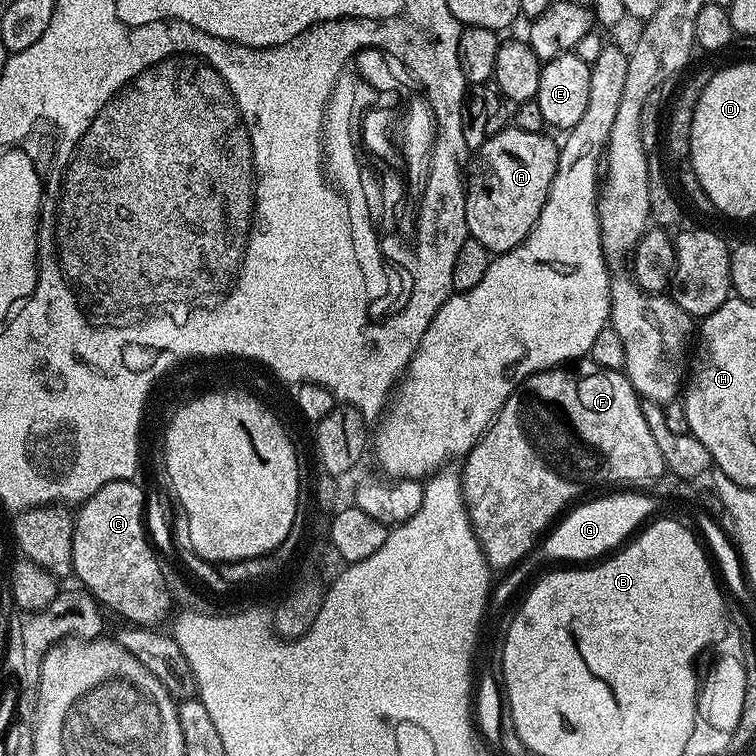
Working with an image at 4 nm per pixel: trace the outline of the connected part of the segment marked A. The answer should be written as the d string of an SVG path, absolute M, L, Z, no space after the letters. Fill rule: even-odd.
M509 126L489 136L473 156L472 165L470 160L466 168L464 193L468 235L493 254L514 250L528 237L538 222L538 214L542 214L542 206L546 206L550 182L554 182L558 170L560 144L544 132Z

